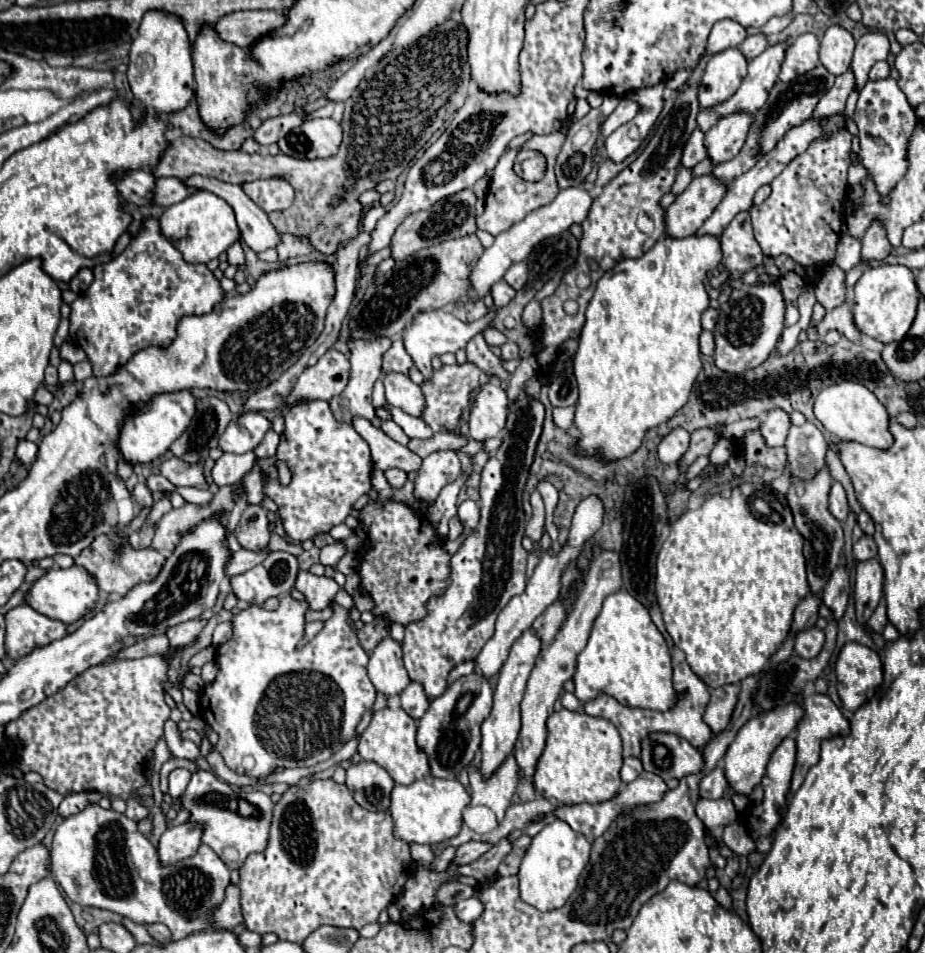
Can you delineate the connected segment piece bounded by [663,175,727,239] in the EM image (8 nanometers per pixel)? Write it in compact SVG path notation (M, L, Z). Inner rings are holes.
M711 175L695 177L691 185L681 195L677 195L673 205L665 209L665 235L681 239L697 233L711 211L719 205L719 199L723 199L725 189L727 185L715 183Z

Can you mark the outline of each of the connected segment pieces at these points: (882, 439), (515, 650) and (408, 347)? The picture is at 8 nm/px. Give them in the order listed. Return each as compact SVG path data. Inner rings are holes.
M841 381L837 385L825 387L815 399L815 417L823 423L827 431L831 431L841 441L855 441L881 451L887 451L893 445L893 435L889 431L891 417L887 409L861 383Z
M529 629L529 631L525 631L513 643L513 647L509 651L509 657L507 657L507 661L505 661L505 665L501 669L499 683L497 683L495 695L493 695L491 713L489 713L489 717L481 725L483 739L481 739L481 765L479 765L479 773L483 775L483 779L489 779L501 767L501 763L513 753L513 749L515 749L515 741L517 741L517 735L519 735L519 729L521 729L519 703L523 699L523 691L525 691L531 667L535 665L535 659L539 655L539 651L541 651L541 641L535 637L533 629Z
M493 305L489 309L489 313L479 319L479 321L473 321L473 323L465 323L465 321L459 321L451 311L445 311L445 309L435 309L435 311L419 311L413 321L403 329L401 333L401 339L403 339L403 345L405 345L405 351L407 355L413 359L413 365L427 377L431 375L433 367L431 367L431 359L433 357L441 357L443 353L447 351L459 351L463 349L471 337L475 337L477 333L481 333L489 321L495 317L497 313L497 307Z

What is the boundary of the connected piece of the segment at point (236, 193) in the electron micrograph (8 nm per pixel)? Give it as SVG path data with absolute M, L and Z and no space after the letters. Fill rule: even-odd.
M193 175L185 181L197 189L215 193L217 197L225 199L233 207L241 237L247 243L247 247L251 247L255 253L267 251L269 247L277 247L279 233L269 223L267 213L261 211L259 207L255 207L255 203L251 203L251 199L247 199L247 195L243 193L243 189L239 185L229 185L229 183L223 183L217 179L203 179L201 175Z

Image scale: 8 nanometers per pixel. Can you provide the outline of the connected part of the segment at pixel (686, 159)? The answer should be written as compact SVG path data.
M695 129L689 137L689 141L683 147L683 155L681 155L681 167L685 169L693 169L699 161L703 161L707 157L707 149L703 147L703 131Z

